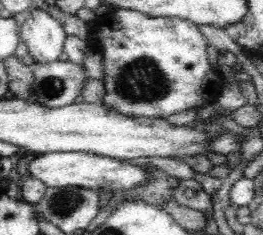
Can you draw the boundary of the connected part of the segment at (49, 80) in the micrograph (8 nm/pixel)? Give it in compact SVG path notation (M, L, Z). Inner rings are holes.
M55 60L31 65L34 73L32 83L35 97L30 103L49 108L65 107L75 103L82 91L85 79L89 77L81 64L69 60Z

